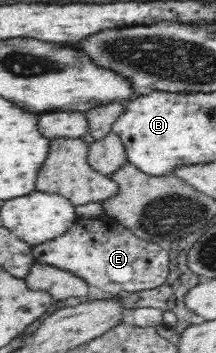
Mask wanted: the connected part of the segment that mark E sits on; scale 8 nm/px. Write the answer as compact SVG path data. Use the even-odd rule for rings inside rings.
M80 217L72 226L71 230L62 234L61 237L38 244L32 247L32 253L37 263L51 265L67 270L86 280L89 286L117 294L120 290L127 292L139 292L142 290L157 288L161 286L169 276L169 253L161 248L159 243L143 240L135 236L128 228L125 228L117 220L108 217L87 218Z

